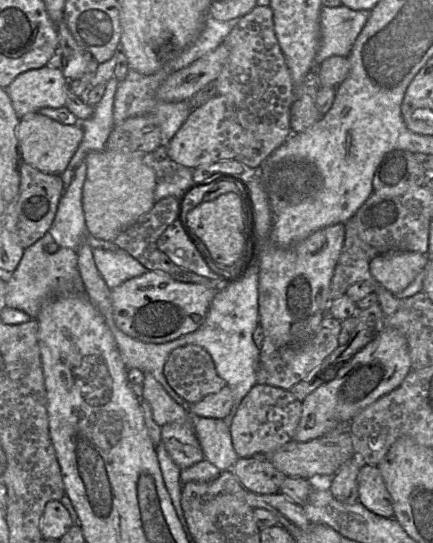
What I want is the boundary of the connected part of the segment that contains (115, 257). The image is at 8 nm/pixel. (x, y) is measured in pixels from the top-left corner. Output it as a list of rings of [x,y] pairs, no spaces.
[[[93,248],[92,252],[95,265],[109,289],[148,272],[139,261],[122,249],[109,251]]]

